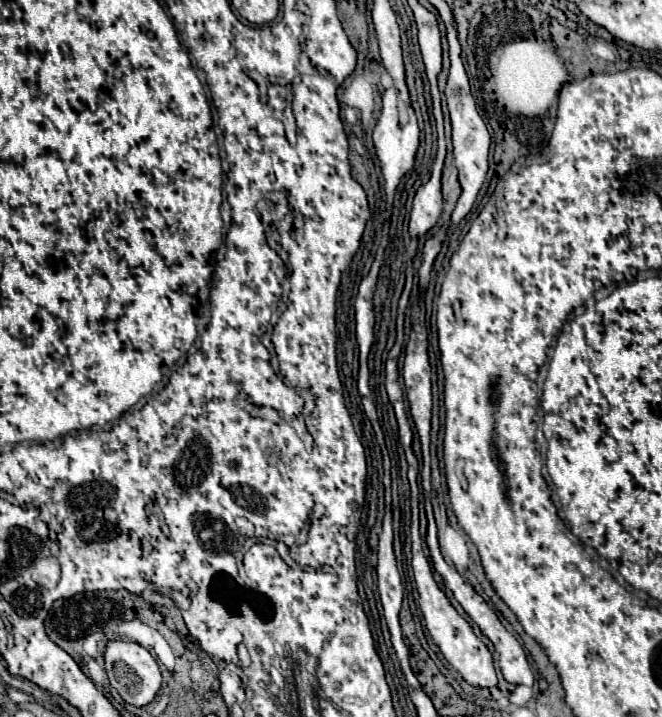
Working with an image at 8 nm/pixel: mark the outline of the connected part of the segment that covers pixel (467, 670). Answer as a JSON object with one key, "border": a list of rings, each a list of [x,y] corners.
{"border":[[[403,313],[403,337],[399,335],[397,343],[392,347],[388,353],[389,365],[385,369],[385,387],[387,387],[387,395],[389,395],[389,401],[395,409],[395,417],[397,423],[399,423],[398,438],[403,449],[405,449],[405,457],[407,457],[408,473],[407,477],[410,485],[410,506],[411,508],[411,565],[413,565],[413,575],[415,575],[415,585],[417,585],[417,591],[419,591],[419,609],[425,617],[425,627],[427,627],[427,633],[431,635],[431,639],[435,641],[435,645],[441,649],[443,657],[449,661],[449,665],[471,685],[471,687],[495,687],[497,685],[497,675],[495,675],[495,669],[493,669],[493,657],[489,653],[489,649],[483,645],[483,641],[473,633],[471,625],[453,609],[453,605],[449,603],[449,599],[445,597],[445,593],[437,587],[435,579],[433,579],[433,573],[431,573],[431,565],[427,561],[427,557],[423,555],[423,549],[421,549],[421,535],[419,531],[419,488],[417,478],[419,476],[418,459],[413,453],[412,442],[413,432],[409,427],[409,421],[407,421],[407,415],[405,415],[405,407],[403,407],[403,389],[401,385],[397,383],[397,369],[395,363],[391,361],[397,361],[397,358],[402,352],[402,348],[405,343],[404,333],[404,318]]]}

